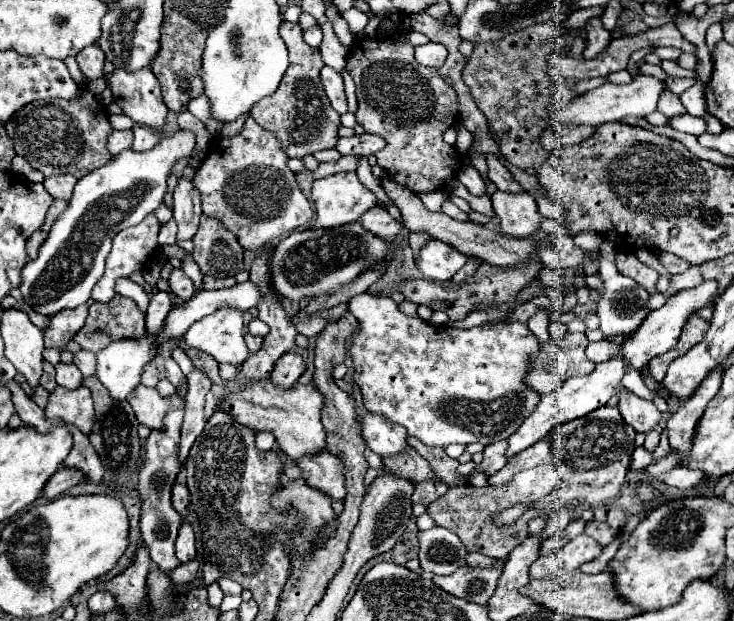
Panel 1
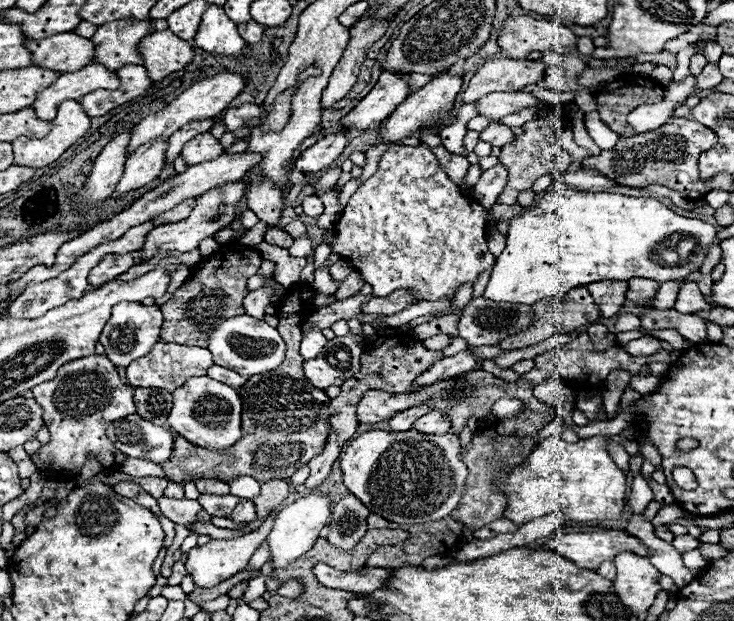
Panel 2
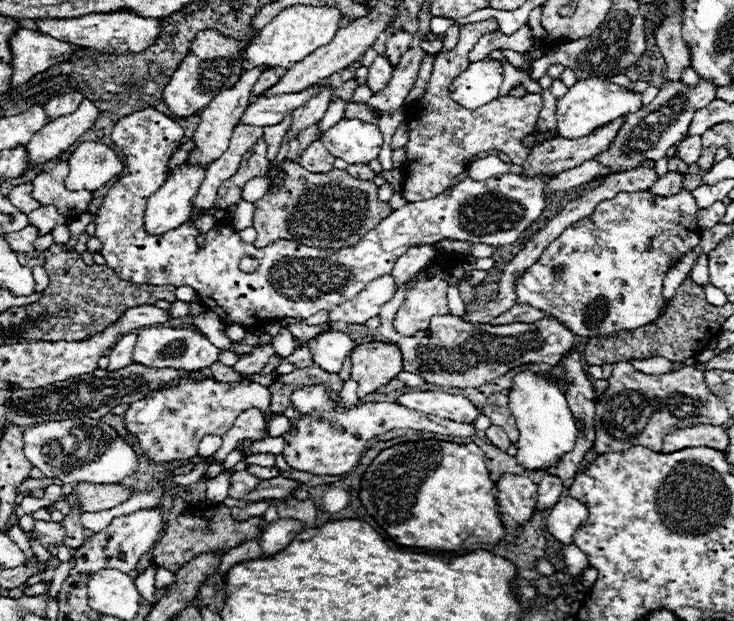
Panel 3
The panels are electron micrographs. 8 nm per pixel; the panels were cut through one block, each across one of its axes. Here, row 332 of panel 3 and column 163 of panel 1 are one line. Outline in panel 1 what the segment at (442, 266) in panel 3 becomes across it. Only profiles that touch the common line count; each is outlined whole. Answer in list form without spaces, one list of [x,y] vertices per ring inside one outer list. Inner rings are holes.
[[[138,384],[136,390],[132,390],[132,394],[128,394],[126,400],[132,406],[138,422],[144,426],[150,426],[150,428],[160,428],[162,418],[168,410],[184,408],[184,404],[178,396],[172,396],[170,400],[166,400],[158,394],[156,388],[150,388],[144,384]]]

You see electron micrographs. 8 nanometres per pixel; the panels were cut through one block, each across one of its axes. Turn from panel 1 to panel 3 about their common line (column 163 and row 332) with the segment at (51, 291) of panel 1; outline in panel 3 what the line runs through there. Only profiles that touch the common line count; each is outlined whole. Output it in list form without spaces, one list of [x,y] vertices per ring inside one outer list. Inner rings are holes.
[[[150,326],[138,332],[138,342],[134,350],[134,362],[152,366],[152,368],[174,368],[174,370],[204,370],[210,364],[218,362],[220,348],[212,346],[206,336],[188,328],[168,328],[168,326]]]

